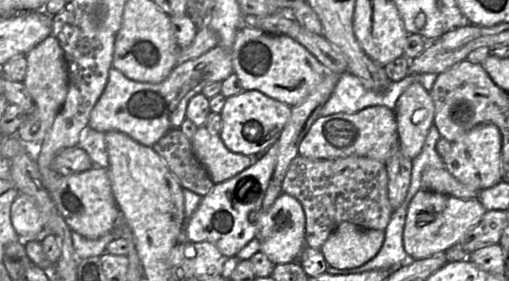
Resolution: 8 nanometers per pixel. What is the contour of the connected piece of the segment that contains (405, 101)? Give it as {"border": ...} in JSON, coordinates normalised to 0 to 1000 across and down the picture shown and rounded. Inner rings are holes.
{"border":[[[811,292],[784,345],[776,409],[786,527],[811,569],[829,537],[845,456],[853,445],[853,363],[825,292]]]}

